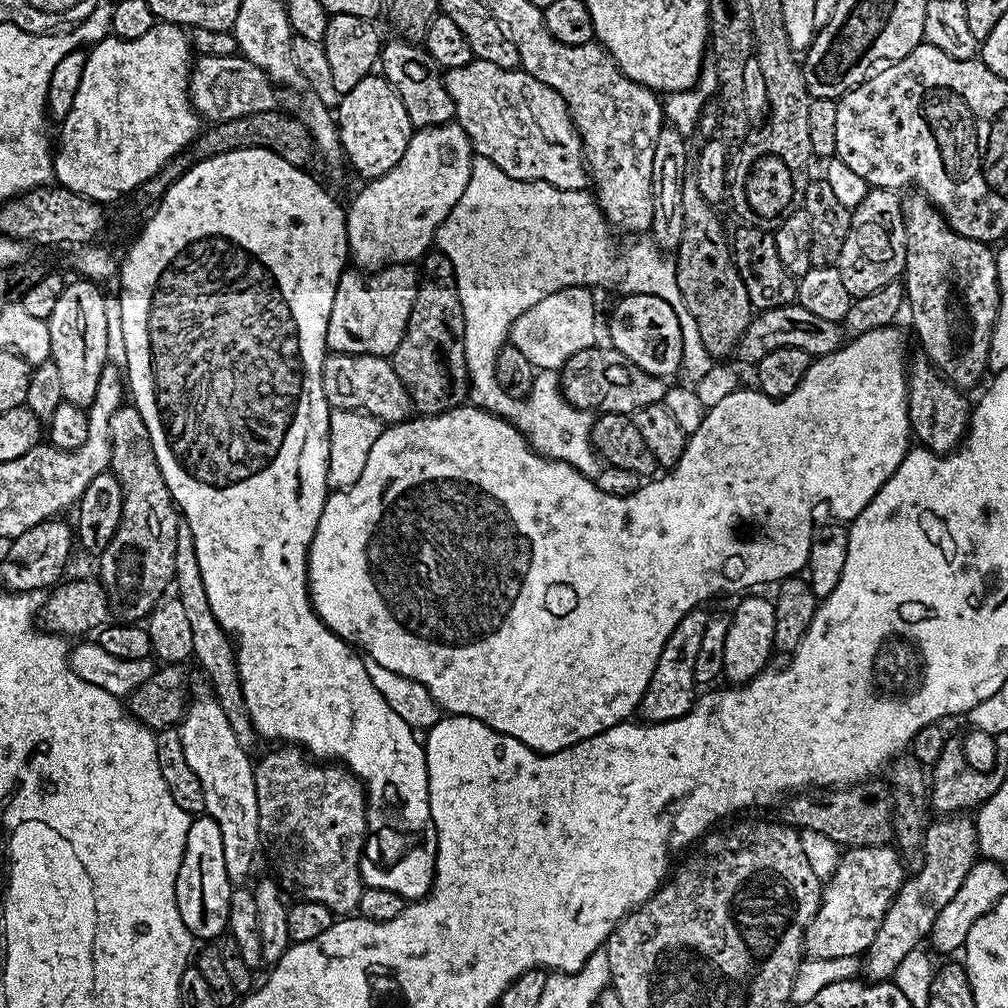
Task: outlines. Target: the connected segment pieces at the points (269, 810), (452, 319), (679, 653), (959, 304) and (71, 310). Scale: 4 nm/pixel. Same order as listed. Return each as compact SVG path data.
M296 746L277 748L280 748L277 752L266 753L255 765L258 826L263 851L268 851L276 867L275 879L289 893L297 892L295 895L302 900L322 902L333 914L355 913L366 887L360 878L360 855L368 838L368 798L364 786L353 772L339 763L313 762Z
M432 250L419 261L416 297L410 310L410 322L406 322L406 334L398 342L398 350L390 357L394 374L402 378L402 386L412 399L412 407L417 413L426 416L437 416L451 408L461 407L468 400L468 367L464 353L464 315L462 302L458 298L458 282L450 258L439 250Z
M700 606L692 608L682 618L682 622L674 626L674 634L666 638L666 646L662 646L662 654L658 654L658 666L654 666L654 674L640 699L638 716L641 721L661 724L667 720L677 720L696 703L698 685L694 678L694 661L702 643L706 622L710 619L709 613L704 613L704 610Z
M915 194L903 201L904 229L906 230L906 262L902 281L906 293L906 308L912 311L912 324L920 339L923 355L932 361L932 367L961 390L969 390L988 369L991 332L999 312L998 270L996 255L991 247L974 238L966 238L949 228L940 209L923 194Z
M76 278L73 284L72 281L65 283L62 294L47 320L50 326L51 360L55 366L58 366L63 400L85 410L94 402L94 394L98 394L98 378L102 378L104 365L109 363L106 346L106 306L109 301L100 293L100 288L99 283L83 278Z

